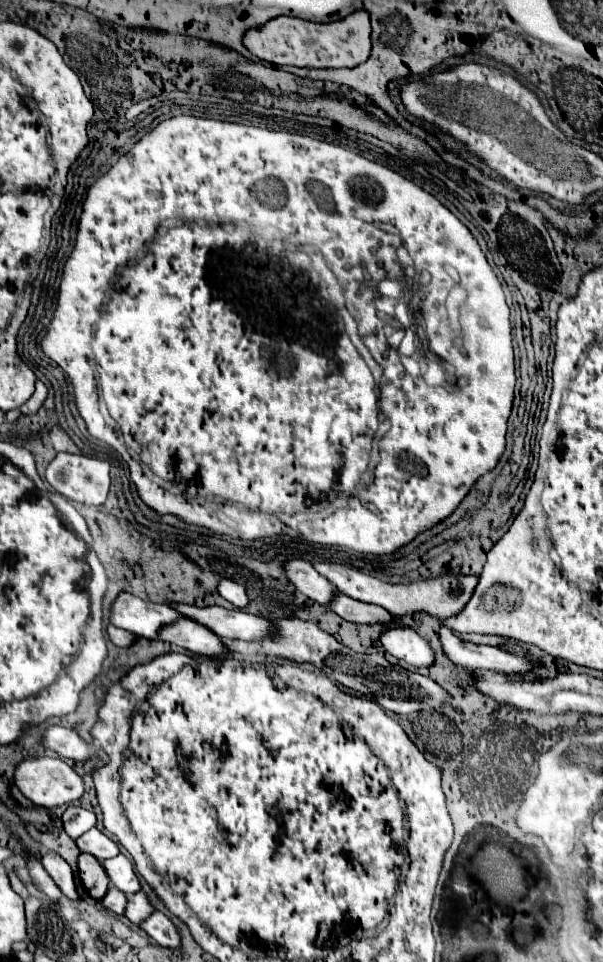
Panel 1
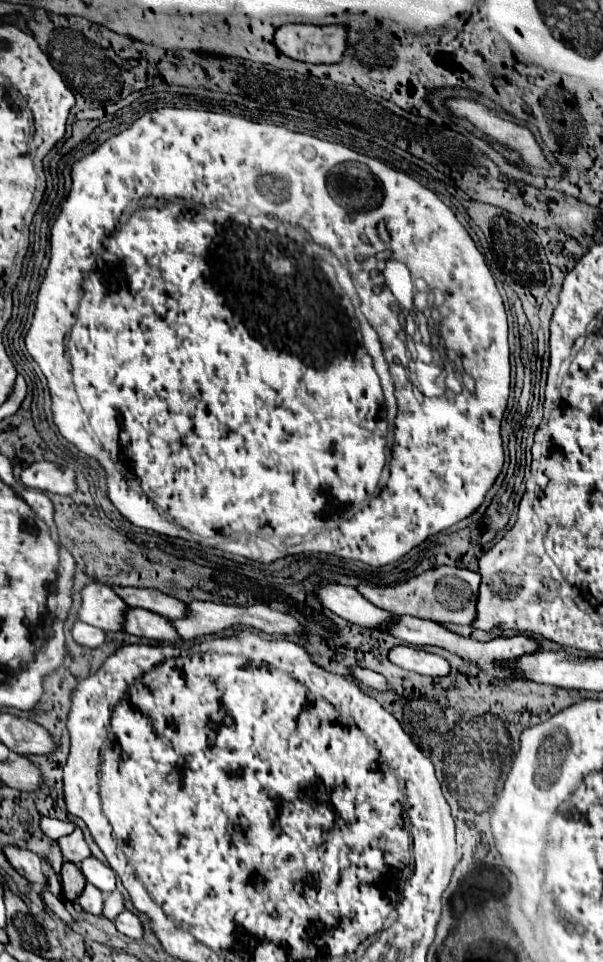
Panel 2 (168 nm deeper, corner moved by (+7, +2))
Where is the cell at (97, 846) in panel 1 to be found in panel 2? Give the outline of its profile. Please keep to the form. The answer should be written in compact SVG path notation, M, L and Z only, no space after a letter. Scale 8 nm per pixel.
M75 829L71 835L61 837L61 839L57 841L57 845L59 845L59 849L61 849L63 859L69 861L69 863L79 863L79 861L83 861L85 857L91 855L91 851L89 851L89 847L87 847L87 843L85 843L85 839L83 839L81 829Z

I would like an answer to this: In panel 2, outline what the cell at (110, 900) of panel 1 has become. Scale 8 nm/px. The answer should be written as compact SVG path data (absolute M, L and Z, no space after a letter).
M85 885L85 889L79 895L77 903L81 905L83 911L93 913L93 915L99 915L101 909L103 909L103 893L99 889L95 889L93 885Z

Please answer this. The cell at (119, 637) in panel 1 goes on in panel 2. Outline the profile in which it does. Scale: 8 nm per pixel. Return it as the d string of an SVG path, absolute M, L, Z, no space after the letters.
M75 621L71 635L73 635L75 643L79 643L83 647L97 647L97 645L103 645L103 641L105 641L105 633L101 629L95 629L81 621Z

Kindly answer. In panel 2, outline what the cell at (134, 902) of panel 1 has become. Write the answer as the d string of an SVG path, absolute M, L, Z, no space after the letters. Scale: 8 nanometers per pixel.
M111 891L103 895L103 911L101 915L105 915L107 919L115 919L115 915L119 915L123 911L123 897L119 891Z

